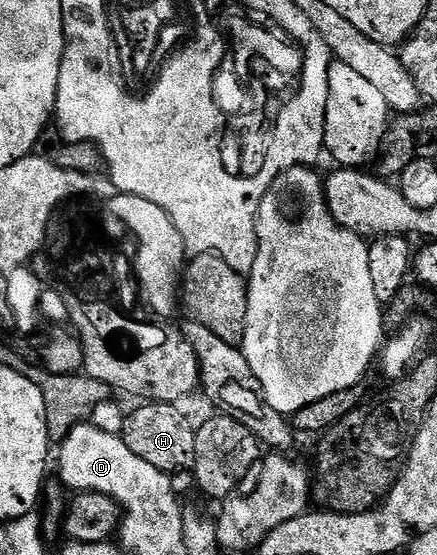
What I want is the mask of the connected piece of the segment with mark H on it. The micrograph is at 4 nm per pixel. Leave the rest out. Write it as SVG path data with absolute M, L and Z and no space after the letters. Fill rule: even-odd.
M140 403L137 409L127 414L124 419L123 439L126 447L146 459L146 463L158 467L158 471L169 475L188 473L196 462L197 426L180 410L176 403Z

